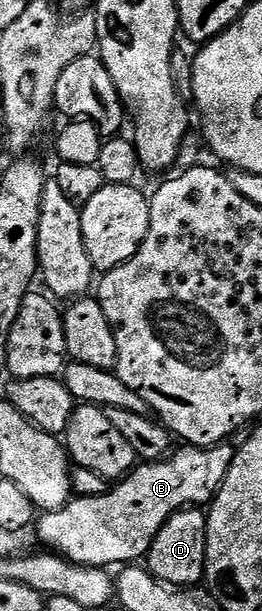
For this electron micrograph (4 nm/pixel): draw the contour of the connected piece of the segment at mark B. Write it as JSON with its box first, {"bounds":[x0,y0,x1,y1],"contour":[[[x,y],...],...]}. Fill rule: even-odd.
{"bounds":[35,442,237,569],"contour":[[[232,442],[217,443],[214,447],[190,447],[181,445],[163,459],[141,461],[120,480],[101,495],[82,495],[70,498],[67,505],[58,511],[46,511],[36,520],[35,532],[48,550],[63,556],[71,563],[84,567],[113,569],[116,563],[133,565],[148,556],[159,529],[177,511],[189,508],[204,508],[213,502],[217,491],[229,472],[229,466],[237,456],[237,447]]]}

